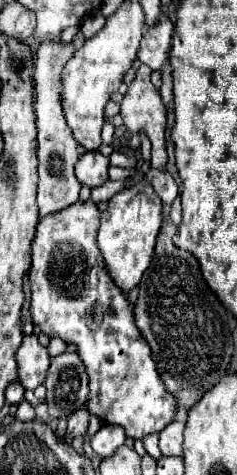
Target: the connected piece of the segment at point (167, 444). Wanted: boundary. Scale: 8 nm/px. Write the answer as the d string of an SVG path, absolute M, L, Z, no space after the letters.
M175 418L159 436L159 448L163 456L183 456L183 428L185 428L185 418Z

